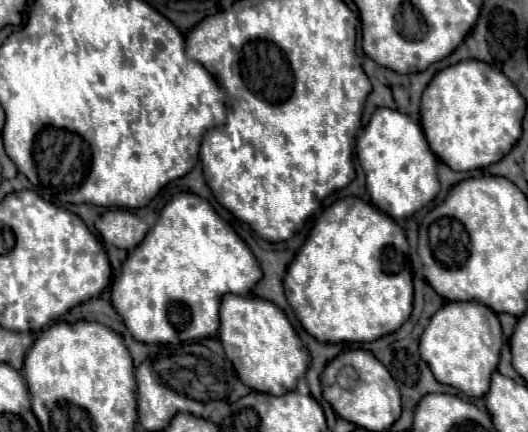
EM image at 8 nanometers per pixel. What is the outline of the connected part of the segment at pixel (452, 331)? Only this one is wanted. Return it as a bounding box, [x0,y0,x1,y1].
[420,301,502,397]

